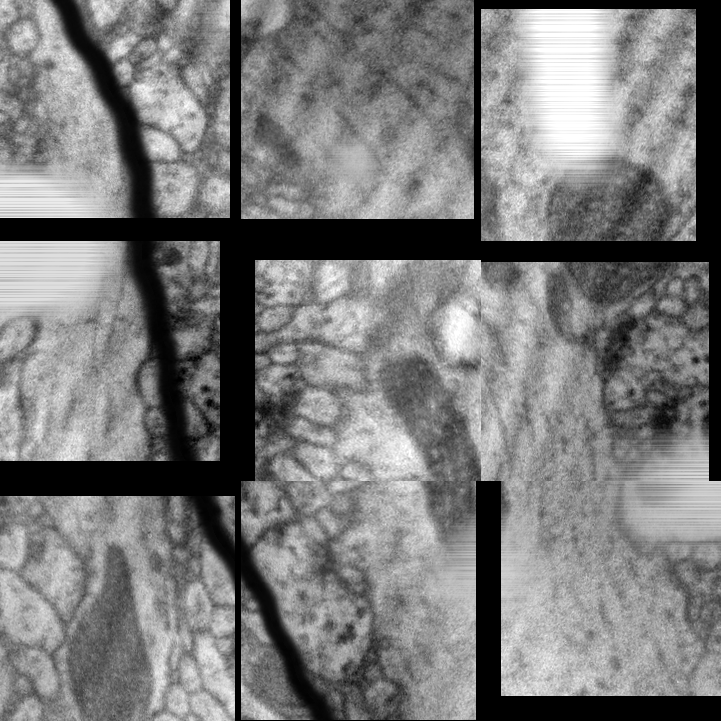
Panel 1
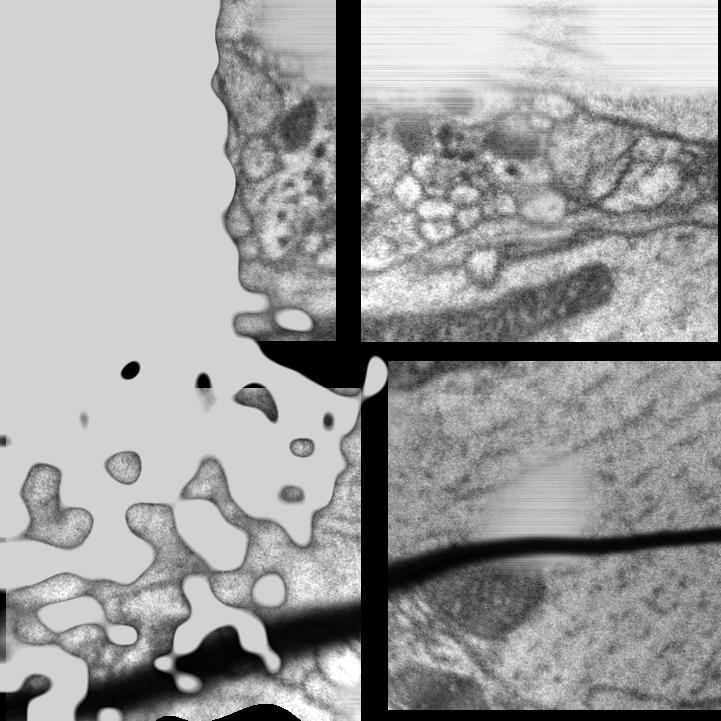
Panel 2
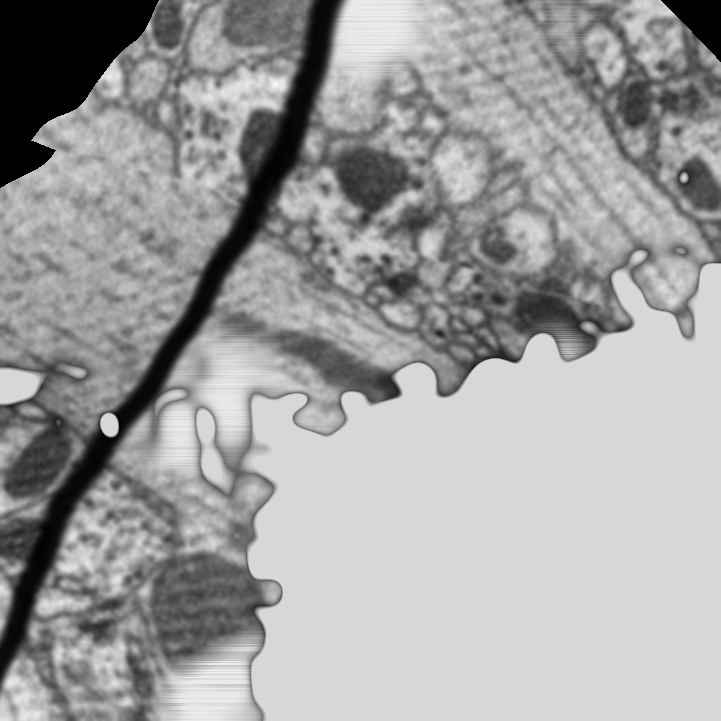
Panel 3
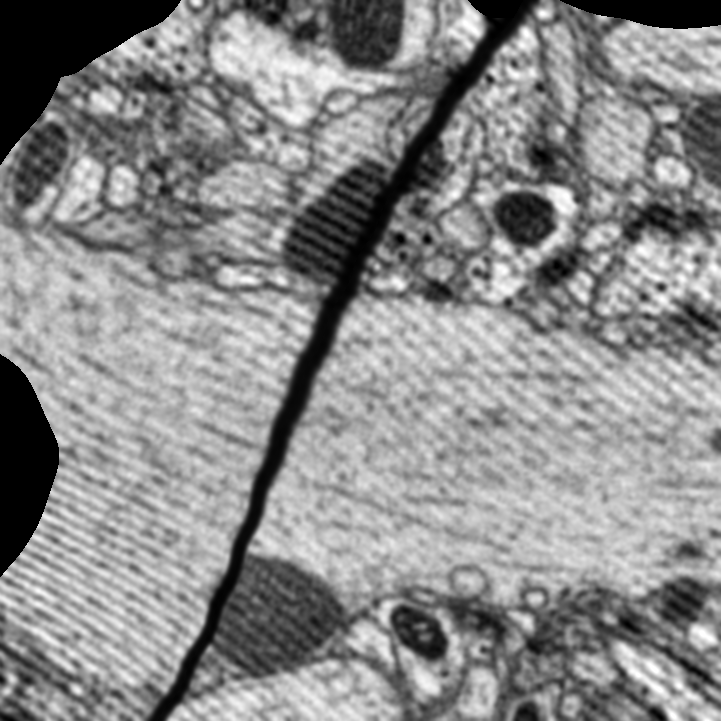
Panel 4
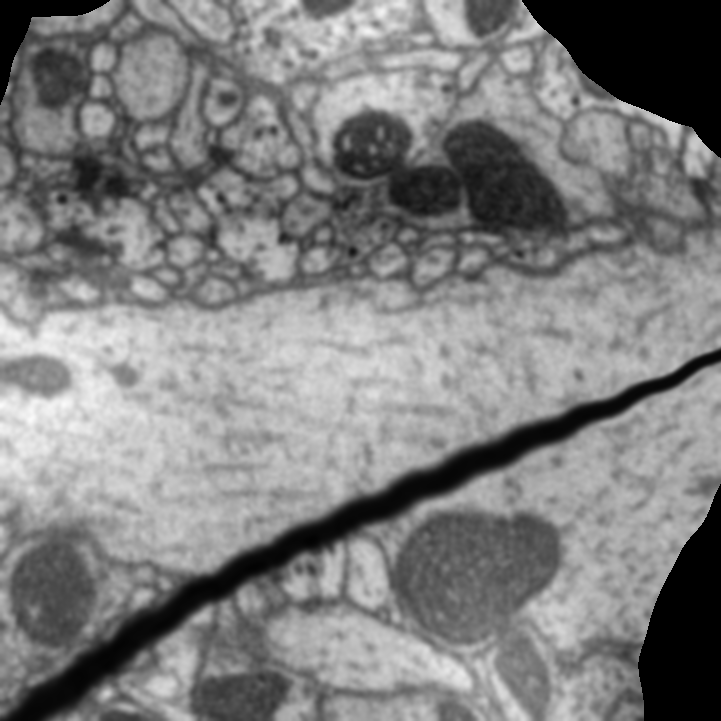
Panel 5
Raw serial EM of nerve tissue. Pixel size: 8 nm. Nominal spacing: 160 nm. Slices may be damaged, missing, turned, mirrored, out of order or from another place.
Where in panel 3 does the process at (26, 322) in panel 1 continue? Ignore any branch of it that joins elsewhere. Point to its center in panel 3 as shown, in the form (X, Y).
(599, 43)

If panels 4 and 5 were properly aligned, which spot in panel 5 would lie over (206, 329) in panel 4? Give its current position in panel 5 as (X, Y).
(623, 324)

